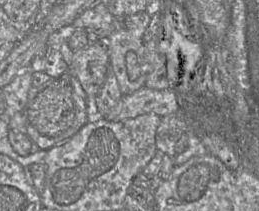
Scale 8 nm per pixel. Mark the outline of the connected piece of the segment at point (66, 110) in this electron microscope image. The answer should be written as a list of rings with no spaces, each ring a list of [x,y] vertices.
[[[59,79],[40,92],[31,105],[27,105],[28,123],[47,137],[66,131],[74,120],[73,89],[70,81]]]

